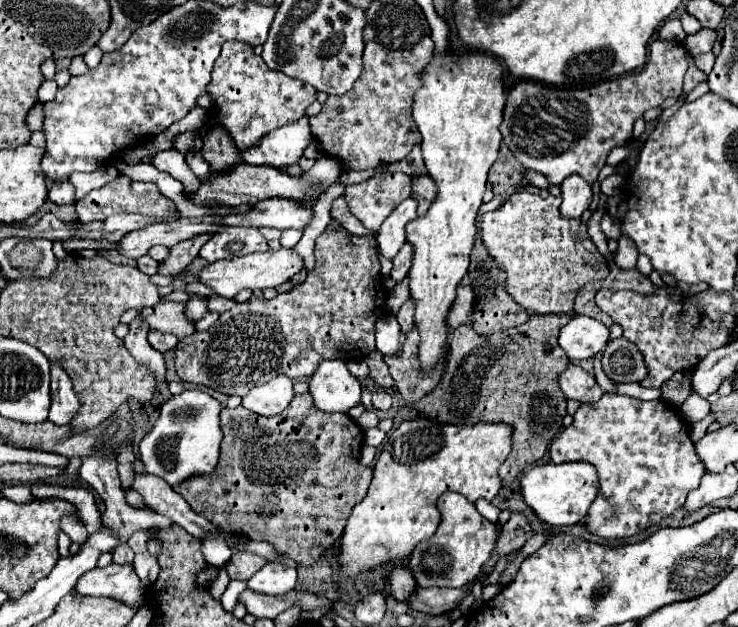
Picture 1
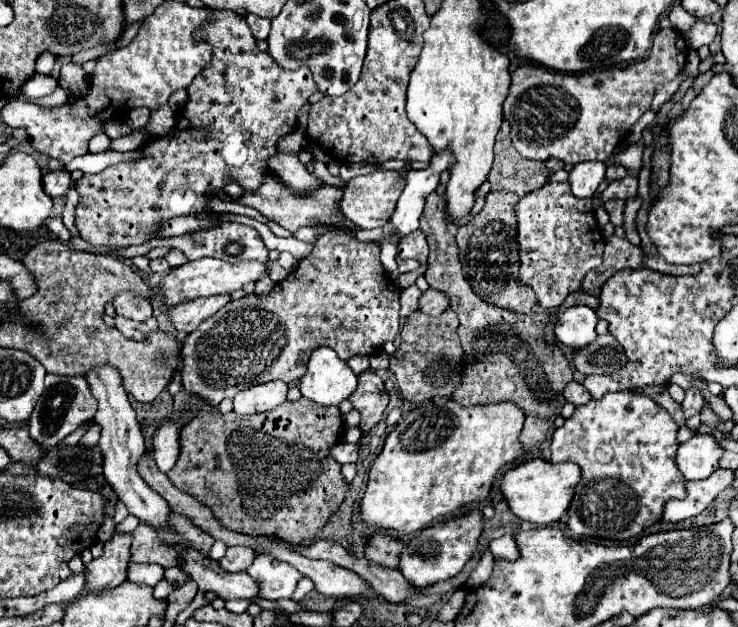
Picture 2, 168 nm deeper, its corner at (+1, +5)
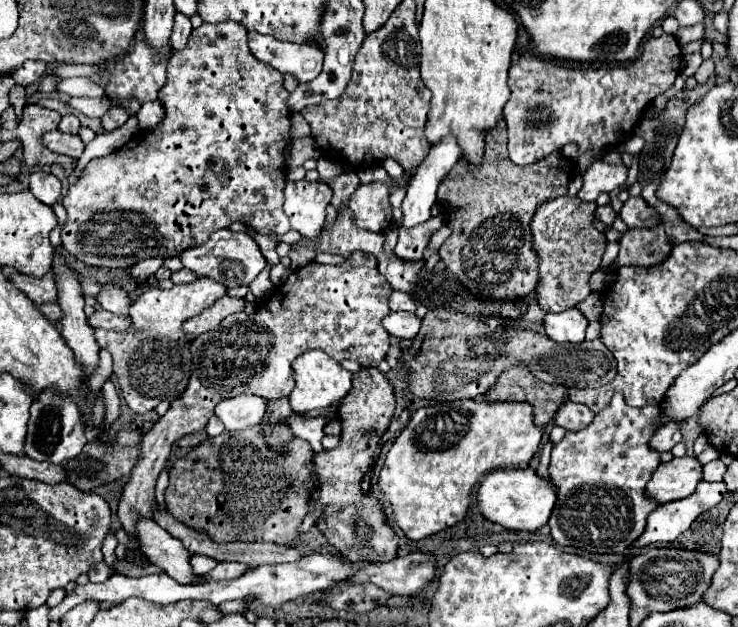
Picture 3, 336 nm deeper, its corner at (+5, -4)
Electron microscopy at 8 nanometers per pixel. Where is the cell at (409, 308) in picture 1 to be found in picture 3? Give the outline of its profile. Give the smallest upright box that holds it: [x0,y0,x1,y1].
[389,291,415,313]

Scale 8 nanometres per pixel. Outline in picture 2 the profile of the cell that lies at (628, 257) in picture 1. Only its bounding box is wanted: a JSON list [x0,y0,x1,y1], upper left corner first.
[603,200,625,226]

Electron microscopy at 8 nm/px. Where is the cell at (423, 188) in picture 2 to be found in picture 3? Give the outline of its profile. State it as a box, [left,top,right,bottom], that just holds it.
[401,137,461,229]

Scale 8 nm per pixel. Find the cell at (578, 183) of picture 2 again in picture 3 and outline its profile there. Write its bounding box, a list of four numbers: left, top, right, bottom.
[577,159,627,203]

